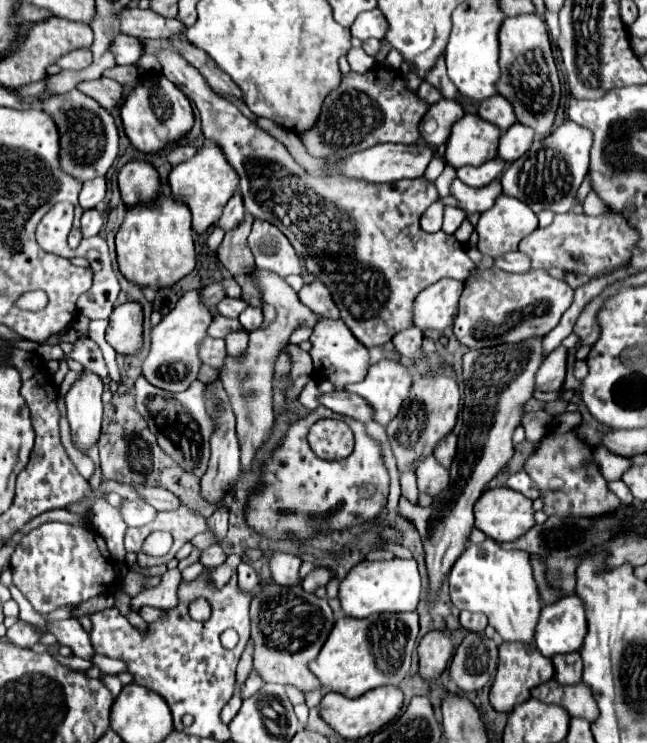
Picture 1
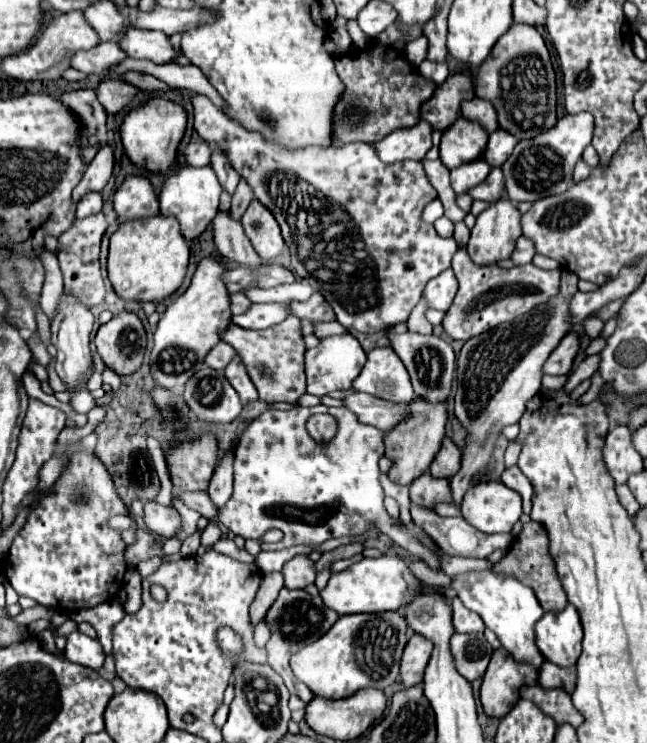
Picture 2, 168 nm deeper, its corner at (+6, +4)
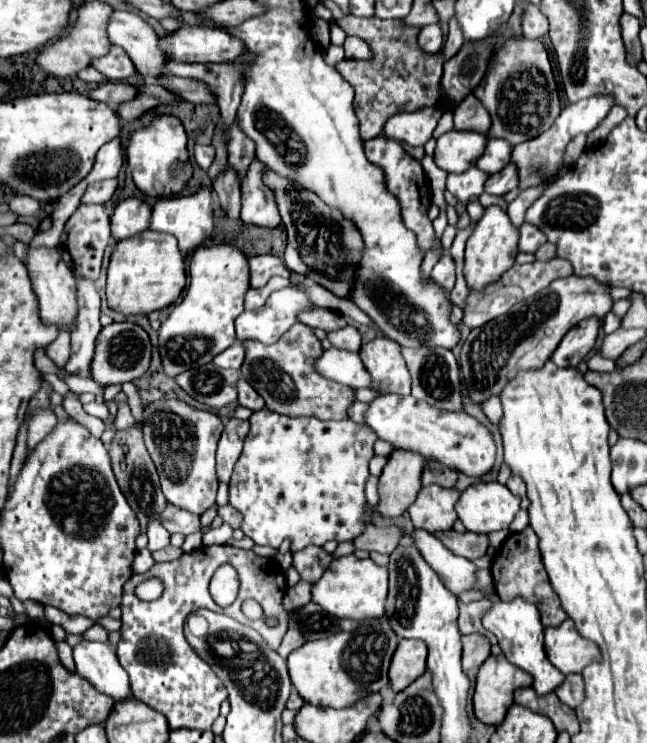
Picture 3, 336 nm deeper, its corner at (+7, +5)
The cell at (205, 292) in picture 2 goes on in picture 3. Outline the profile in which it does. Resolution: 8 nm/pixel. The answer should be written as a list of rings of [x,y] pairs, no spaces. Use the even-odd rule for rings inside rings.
[[[219,244],[199,246],[189,262],[189,288],[181,304],[173,306],[159,328],[159,354],[163,372],[177,378],[189,368],[211,362],[219,352],[235,342],[235,318],[243,312],[243,298],[249,290],[249,266],[241,250]]]

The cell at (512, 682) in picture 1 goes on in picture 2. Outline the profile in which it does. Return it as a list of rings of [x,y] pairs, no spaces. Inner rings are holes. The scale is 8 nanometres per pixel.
[[[504,647],[496,649],[480,687],[484,713],[502,719],[520,699],[518,689],[534,683],[538,683],[538,671],[532,665],[516,663]]]

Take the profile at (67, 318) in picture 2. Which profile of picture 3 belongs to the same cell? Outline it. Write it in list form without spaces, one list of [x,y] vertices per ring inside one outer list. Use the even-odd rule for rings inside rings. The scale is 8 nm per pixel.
[[[31,248],[27,256],[27,270],[33,284],[33,292],[39,300],[39,314],[41,322],[47,326],[65,328],[67,332],[73,332],[75,320],[77,320],[77,284],[73,272],[65,266],[57,250],[49,248]]]

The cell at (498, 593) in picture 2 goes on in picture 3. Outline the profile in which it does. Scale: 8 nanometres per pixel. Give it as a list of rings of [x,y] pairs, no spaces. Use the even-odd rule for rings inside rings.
[[[521,596],[509,600],[509,602],[503,602],[503,600],[493,602],[489,612],[485,612],[485,616],[483,616],[483,626],[497,636],[505,658],[513,666],[517,666],[533,676],[533,688],[537,690],[537,694],[549,694],[563,682],[565,676],[549,662],[549,658],[543,650],[543,624],[541,624],[541,616],[539,616],[539,610],[535,604],[527,602]]]

